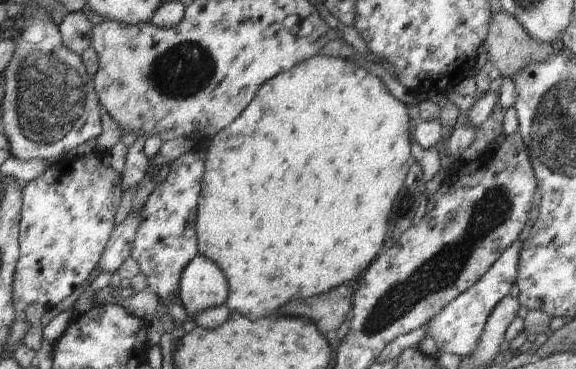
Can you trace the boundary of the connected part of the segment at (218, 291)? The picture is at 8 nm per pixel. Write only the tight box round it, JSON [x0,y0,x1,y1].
[178,255,229,319]

